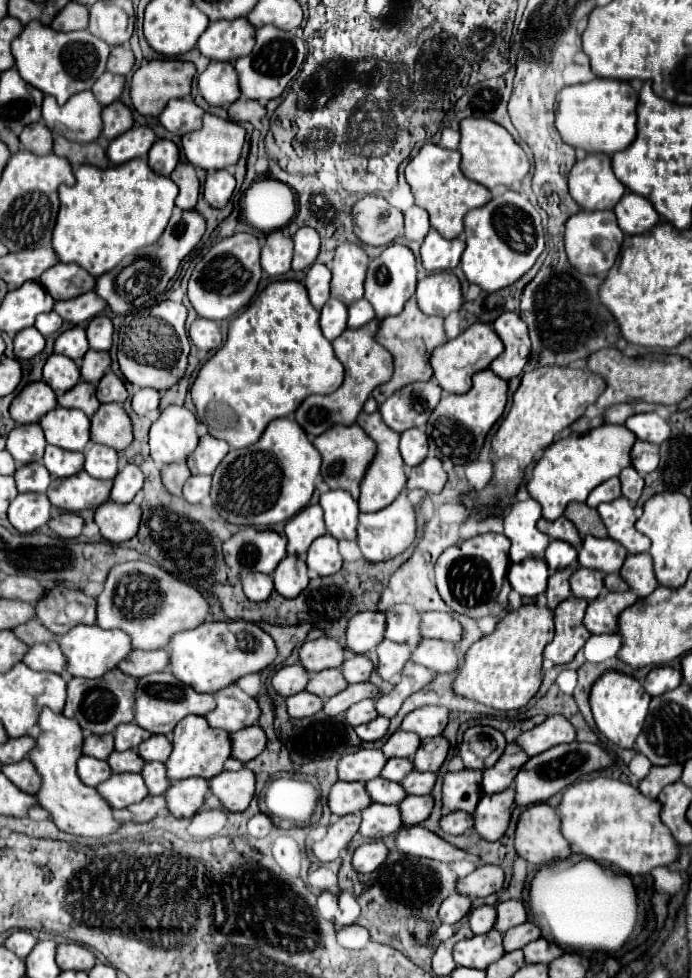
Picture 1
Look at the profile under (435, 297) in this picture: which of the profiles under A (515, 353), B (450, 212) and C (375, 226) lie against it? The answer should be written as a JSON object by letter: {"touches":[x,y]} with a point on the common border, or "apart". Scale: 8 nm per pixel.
{"A":"apart","B":"apart","C":"apart"}

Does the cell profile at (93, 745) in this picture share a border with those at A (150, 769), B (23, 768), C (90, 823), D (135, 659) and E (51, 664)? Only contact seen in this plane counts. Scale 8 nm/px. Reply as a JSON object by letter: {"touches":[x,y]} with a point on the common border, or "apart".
{"A":"apart","B":"apart","C":{"touches":[82,744]},"D":"apart","E":"apart"}

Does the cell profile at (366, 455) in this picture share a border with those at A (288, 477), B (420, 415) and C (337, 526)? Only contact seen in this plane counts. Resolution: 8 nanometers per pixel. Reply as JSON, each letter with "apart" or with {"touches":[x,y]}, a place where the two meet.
{"A":{"touches":[321,459]},"B":"apart","C":{"touches":[345,491]}}

